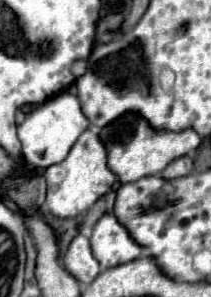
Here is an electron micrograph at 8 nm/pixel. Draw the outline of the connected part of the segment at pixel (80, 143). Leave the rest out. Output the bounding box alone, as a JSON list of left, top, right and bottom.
[45,130,117,218]

